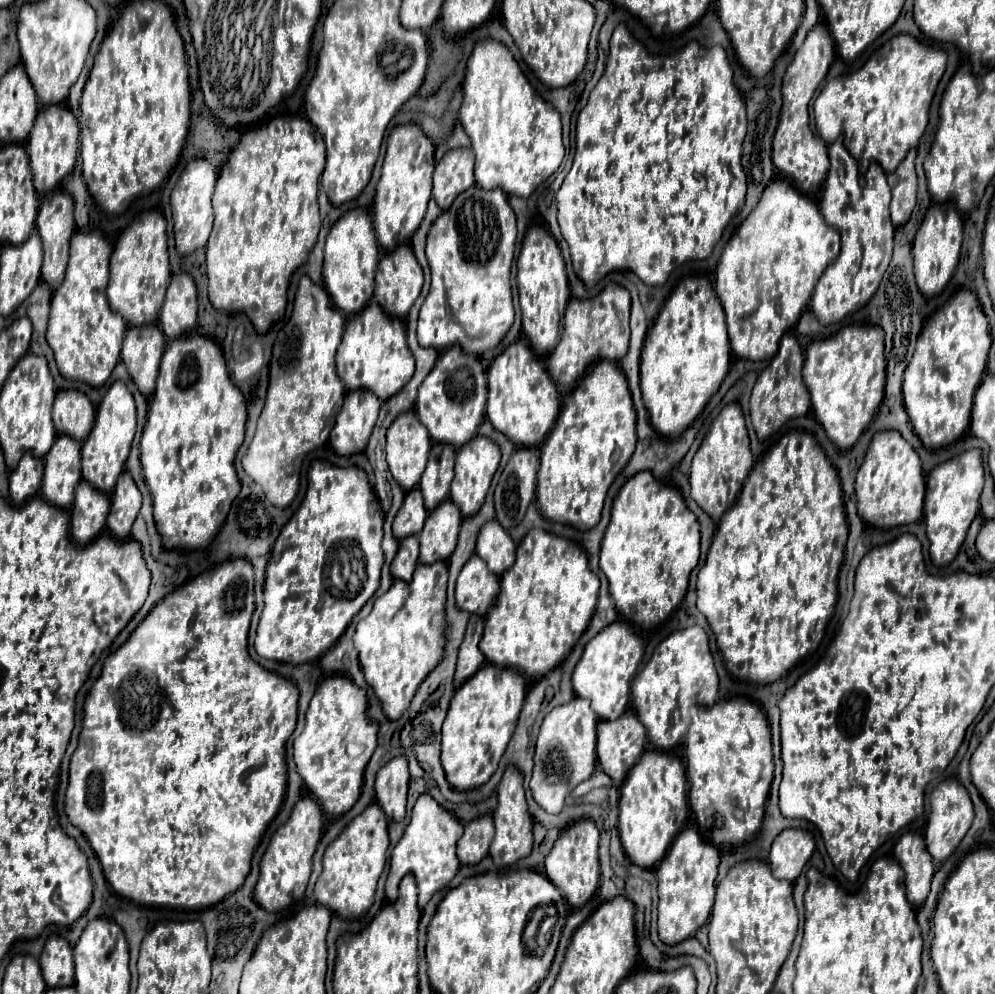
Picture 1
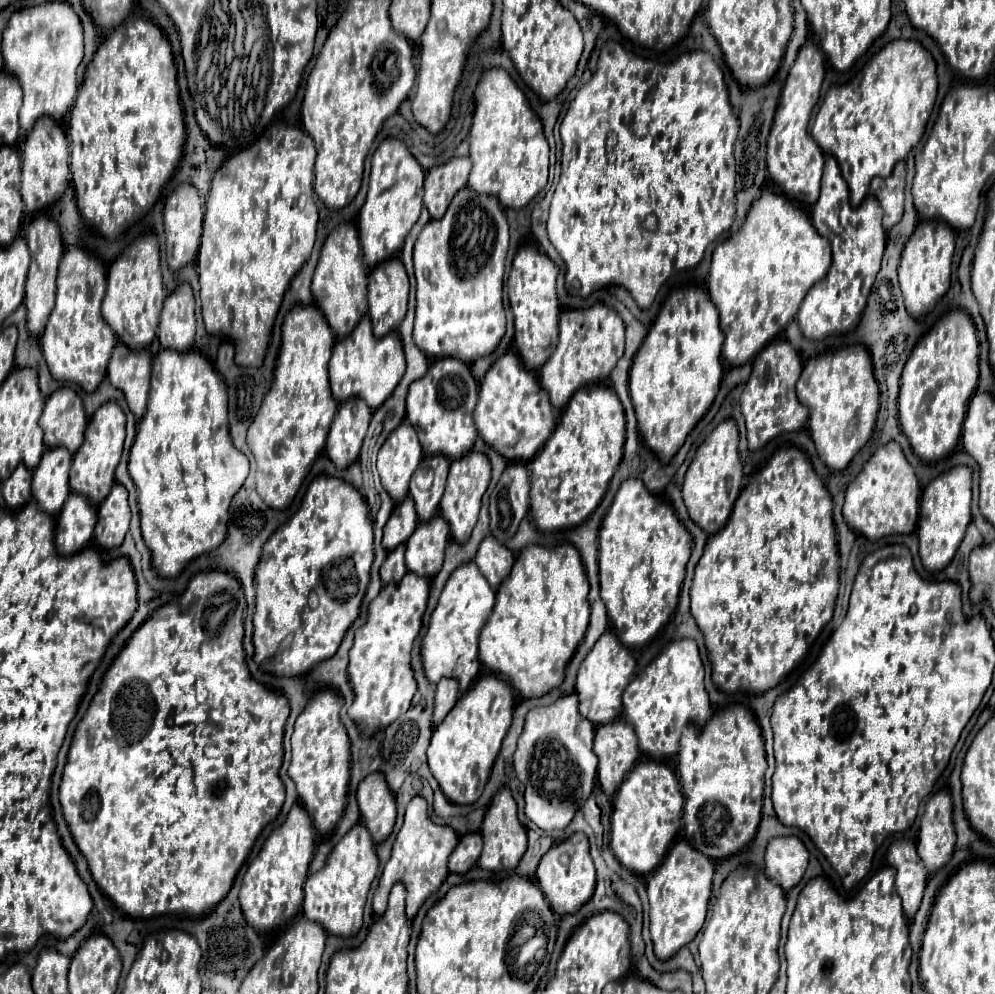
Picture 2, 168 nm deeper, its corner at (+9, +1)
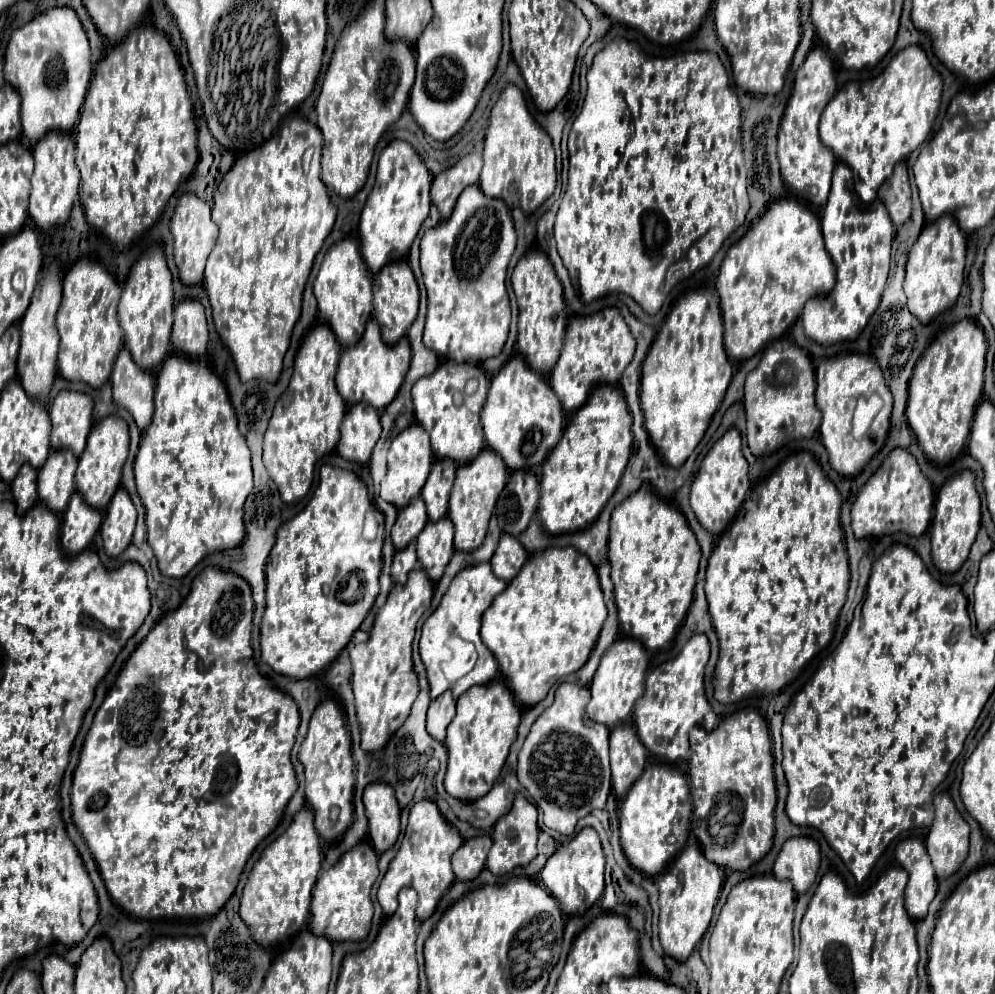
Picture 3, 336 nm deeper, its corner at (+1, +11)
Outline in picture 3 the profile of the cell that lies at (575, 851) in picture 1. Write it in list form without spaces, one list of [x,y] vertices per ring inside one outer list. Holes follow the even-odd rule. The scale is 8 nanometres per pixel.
[[[584,827],[570,843],[556,849],[556,853],[546,861],[544,869],[540,871],[540,879],[550,895],[556,897],[564,913],[584,913],[604,891],[604,863],[606,859],[600,847],[598,833],[592,827]]]

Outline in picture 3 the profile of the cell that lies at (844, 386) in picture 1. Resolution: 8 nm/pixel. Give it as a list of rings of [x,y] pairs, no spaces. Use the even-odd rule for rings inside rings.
[[[838,355],[838,357],[830,357],[830,359],[824,359],[818,367],[816,367],[816,405],[818,409],[822,411],[822,425],[820,425],[820,439],[828,451],[828,457],[830,457],[830,465],[844,477],[854,477],[862,471],[862,467],[872,459],[872,455],[884,445],[886,441],[886,435],[888,435],[888,427],[890,427],[890,413],[892,413],[892,393],[884,381],[884,375],[882,375],[882,369],[880,365],[876,365],[876,359],[874,357],[868,357],[868,355]],[[870,393],[878,393],[882,397],[882,409],[880,409],[880,417],[874,417],[872,425],[870,425],[870,433],[862,439],[862,441],[856,441],[852,437],[852,411],[856,407],[856,401],[860,395],[870,395]]]

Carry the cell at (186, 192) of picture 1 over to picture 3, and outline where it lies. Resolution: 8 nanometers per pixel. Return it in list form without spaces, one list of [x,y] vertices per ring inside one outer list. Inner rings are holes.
[[[194,193],[180,195],[180,199],[174,207],[172,221],[170,221],[170,231],[174,235],[174,261],[180,271],[180,281],[184,285],[200,283],[204,277],[206,257],[210,255],[210,251],[216,243],[216,237],[218,237],[218,229],[210,217],[210,205]]]

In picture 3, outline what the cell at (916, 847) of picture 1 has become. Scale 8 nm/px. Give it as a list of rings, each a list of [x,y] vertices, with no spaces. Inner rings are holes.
[[[908,837],[896,845],[894,855],[910,875],[906,885],[908,915],[914,921],[924,919],[928,913],[928,905],[936,895],[936,875],[924,849],[924,841],[918,837]]]

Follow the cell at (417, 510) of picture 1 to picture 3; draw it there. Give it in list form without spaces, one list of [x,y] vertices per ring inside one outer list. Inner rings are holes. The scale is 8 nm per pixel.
[[[416,497],[416,501],[412,501],[412,505],[406,505],[398,513],[398,519],[392,527],[394,547],[404,549],[410,541],[414,541],[418,537],[418,533],[424,529],[426,523],[428,523],[428,515],[426,515],[424,499]]]

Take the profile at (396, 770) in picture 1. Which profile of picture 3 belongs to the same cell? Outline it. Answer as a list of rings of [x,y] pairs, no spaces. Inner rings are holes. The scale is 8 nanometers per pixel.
[[[372,783],[364,789],[364,807],[368,815],[368,839],[378,853],[392,847],[400,835],[400,805],[390,785]]]

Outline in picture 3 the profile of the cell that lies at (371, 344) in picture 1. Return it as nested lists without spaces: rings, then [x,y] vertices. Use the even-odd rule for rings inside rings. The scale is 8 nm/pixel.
[[[374,319],[368,321],[368,329],[360,339],[360,345],[352,345],[352,349],[344,349],[340,357],[340,369],[336,373],[336,387],[348,405],[366,403],[374,409],[384,409],[398,393],[404,375],[410,365],[410,343],[402,337],[396,345],[384,345],[380,337],[380,327]]]

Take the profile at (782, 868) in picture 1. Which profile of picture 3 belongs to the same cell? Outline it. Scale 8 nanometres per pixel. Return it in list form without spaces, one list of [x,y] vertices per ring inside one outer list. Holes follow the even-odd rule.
[[[790,837],[776,861],[774,861],[774,877],[790,879],[796,893],[804,893],[816,879],[820,863],[820,847],[812,837]]]

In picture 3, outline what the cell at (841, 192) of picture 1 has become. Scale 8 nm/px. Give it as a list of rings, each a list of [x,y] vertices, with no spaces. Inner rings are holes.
[[[838,163],[832,173],[830,197],[822,213],[824,243],[836,265],[838,281],[832,293],[814,295],[812,299],[808,299],[802,311],[806,335],[822,345],[856,339],[880,303],[890,269],[894,225],[882,203],[876,205],[878,207],[874,209],[874,205],[864,205],[860,197],[856,197],[856,189],[852,189],[852,171],[848,169],[848,165]]]

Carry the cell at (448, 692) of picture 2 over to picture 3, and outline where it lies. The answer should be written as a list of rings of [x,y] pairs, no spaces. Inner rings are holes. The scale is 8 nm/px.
[[[442,693],[440,697],[436,697],[436,699],[430,703],[426,729],[428,729],[428,733],[430,733],[434,739],[444,741],[444,737],[446,737],[446,727],[448,727],[448,723],[450,723],[452,717],[454,717],[454,707],[456,707],[456,701],[454,701],[452,693]]]

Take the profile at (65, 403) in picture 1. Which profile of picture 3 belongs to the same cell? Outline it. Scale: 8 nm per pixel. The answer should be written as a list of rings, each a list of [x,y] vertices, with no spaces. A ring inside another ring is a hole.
[[[60,391],[50,405],[52,447],[72,449],[76,455],[84,451],[86,437],[92,429],[94,401],[86,393]]]

